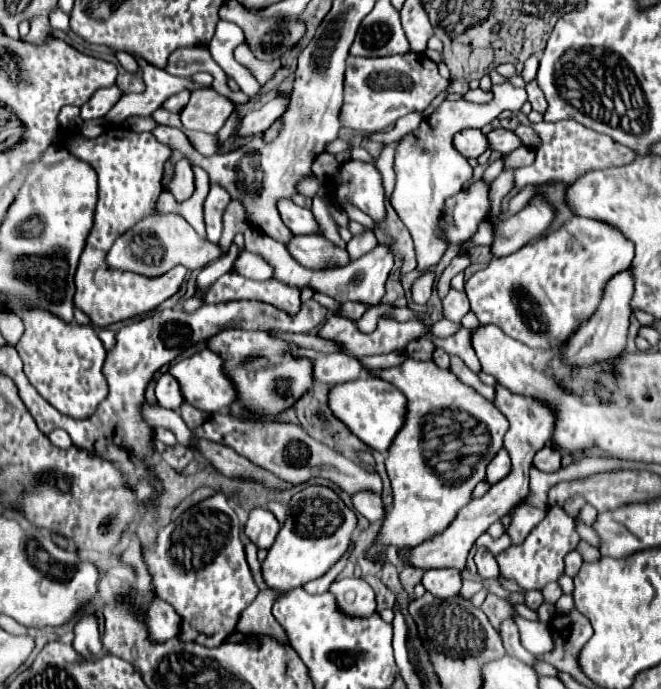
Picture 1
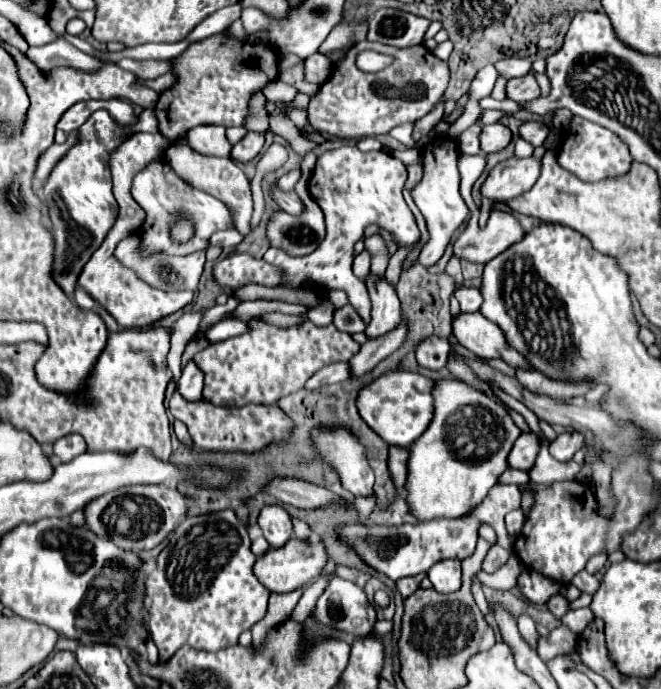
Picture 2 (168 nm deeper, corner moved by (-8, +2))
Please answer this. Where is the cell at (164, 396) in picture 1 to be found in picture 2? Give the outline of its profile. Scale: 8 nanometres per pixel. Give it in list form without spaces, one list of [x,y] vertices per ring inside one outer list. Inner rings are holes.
[[[190,361],[182,369],[178,389],[188,401],[198,401],[198,399],[202,399],[202,387],[204,387],[204,373],[200,371],[200,367],[194,361]]]

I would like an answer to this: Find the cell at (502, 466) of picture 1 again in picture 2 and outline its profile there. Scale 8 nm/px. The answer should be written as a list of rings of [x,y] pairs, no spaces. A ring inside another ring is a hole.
[[[532,431],[522,433],[510,451],[508,463],[514,469],[532,469],[538,451],[540,451],[540,435]]]

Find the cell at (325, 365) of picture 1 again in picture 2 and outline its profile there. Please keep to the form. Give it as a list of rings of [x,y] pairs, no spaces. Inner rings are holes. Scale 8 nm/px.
[[[332,363],[332,365],[326,365],[324,369],[320,369],[318,373],[314,373],[304,389],[318,389],[318,387],[324,387],[324,385],[334,385],[334,383],[342,383],[350,379],[350,367],[348,363]]]

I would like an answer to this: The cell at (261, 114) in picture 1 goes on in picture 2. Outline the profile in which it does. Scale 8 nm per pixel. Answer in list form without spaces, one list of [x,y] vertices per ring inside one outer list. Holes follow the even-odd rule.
[[[250,131],[240,143],[236,143],[230,151],[230,159],[238,161],[238,163],[248,163],[252,161],[260,149],[264,147],[264,133],[256,133],[256,131]]]

